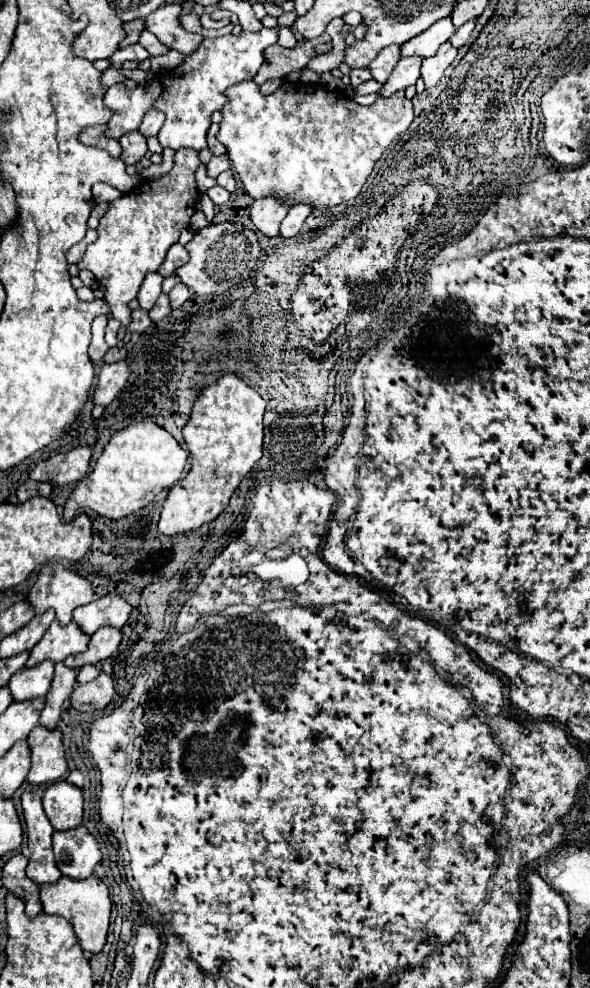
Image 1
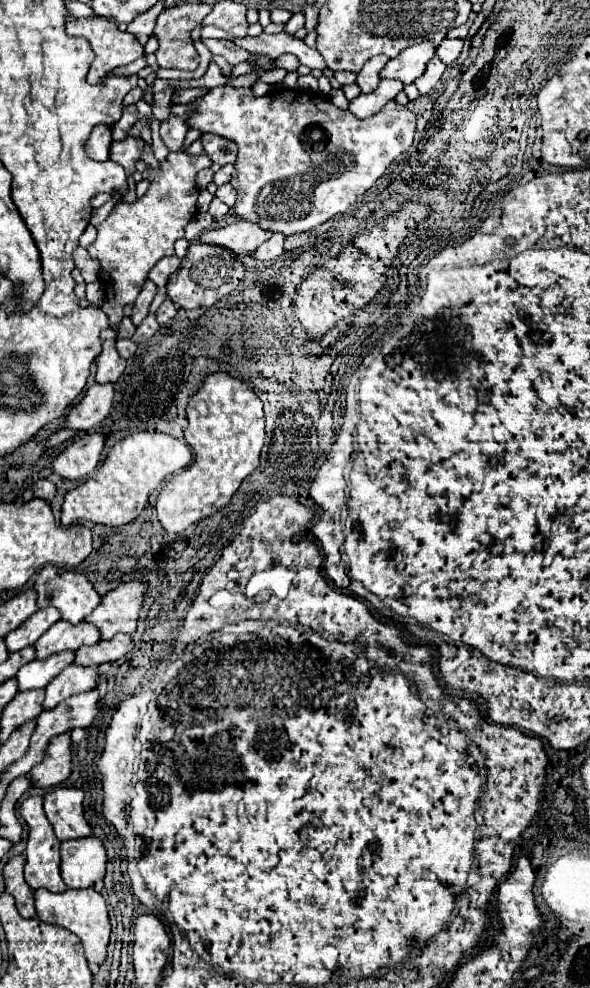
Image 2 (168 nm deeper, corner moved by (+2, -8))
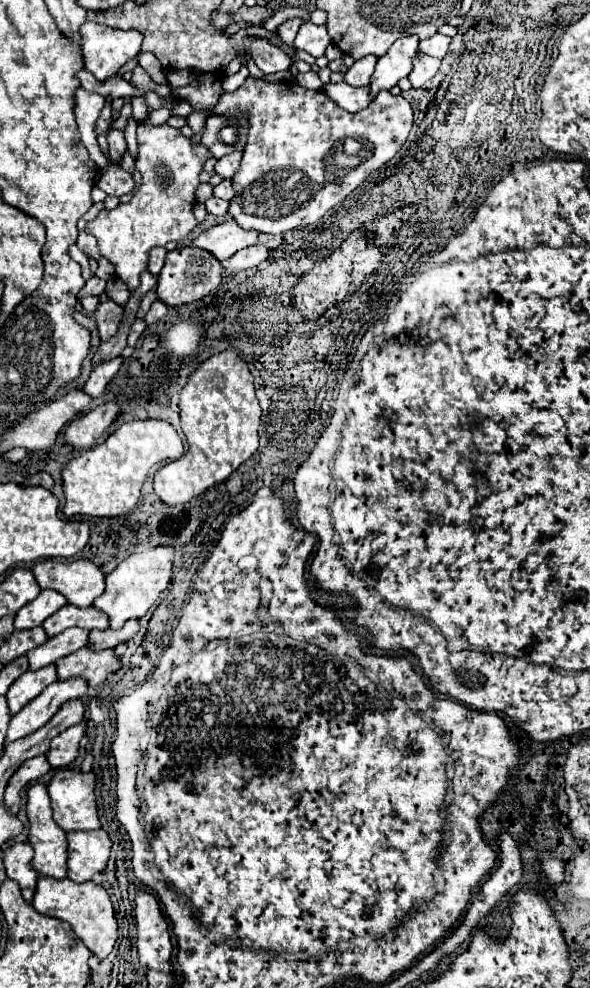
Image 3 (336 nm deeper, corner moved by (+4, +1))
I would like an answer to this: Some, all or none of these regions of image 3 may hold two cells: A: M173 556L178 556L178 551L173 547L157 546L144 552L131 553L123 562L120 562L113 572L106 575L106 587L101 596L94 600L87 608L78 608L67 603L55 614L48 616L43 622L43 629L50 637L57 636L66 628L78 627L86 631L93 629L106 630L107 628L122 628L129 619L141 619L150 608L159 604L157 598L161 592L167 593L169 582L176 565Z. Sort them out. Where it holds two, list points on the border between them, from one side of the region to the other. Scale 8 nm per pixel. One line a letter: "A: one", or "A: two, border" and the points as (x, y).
A: two, border (92, 605), (101, 609), (108, 616), (110, 626)

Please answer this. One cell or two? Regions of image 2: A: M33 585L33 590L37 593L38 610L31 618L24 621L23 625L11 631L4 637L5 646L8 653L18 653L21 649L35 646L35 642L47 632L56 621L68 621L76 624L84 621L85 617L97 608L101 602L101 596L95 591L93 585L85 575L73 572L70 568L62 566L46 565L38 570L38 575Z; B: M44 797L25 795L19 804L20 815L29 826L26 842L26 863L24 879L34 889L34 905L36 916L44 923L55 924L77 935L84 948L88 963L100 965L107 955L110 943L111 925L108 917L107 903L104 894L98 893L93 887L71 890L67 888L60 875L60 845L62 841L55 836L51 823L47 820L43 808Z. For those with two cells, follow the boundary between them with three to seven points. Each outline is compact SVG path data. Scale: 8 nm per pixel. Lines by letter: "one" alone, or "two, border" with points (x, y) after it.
A: two, border (38, 609), (53, 606), (58, 611), (61, 619)
B: two, border (67, 888), (59, 892), (44, 887), (34, 890)

